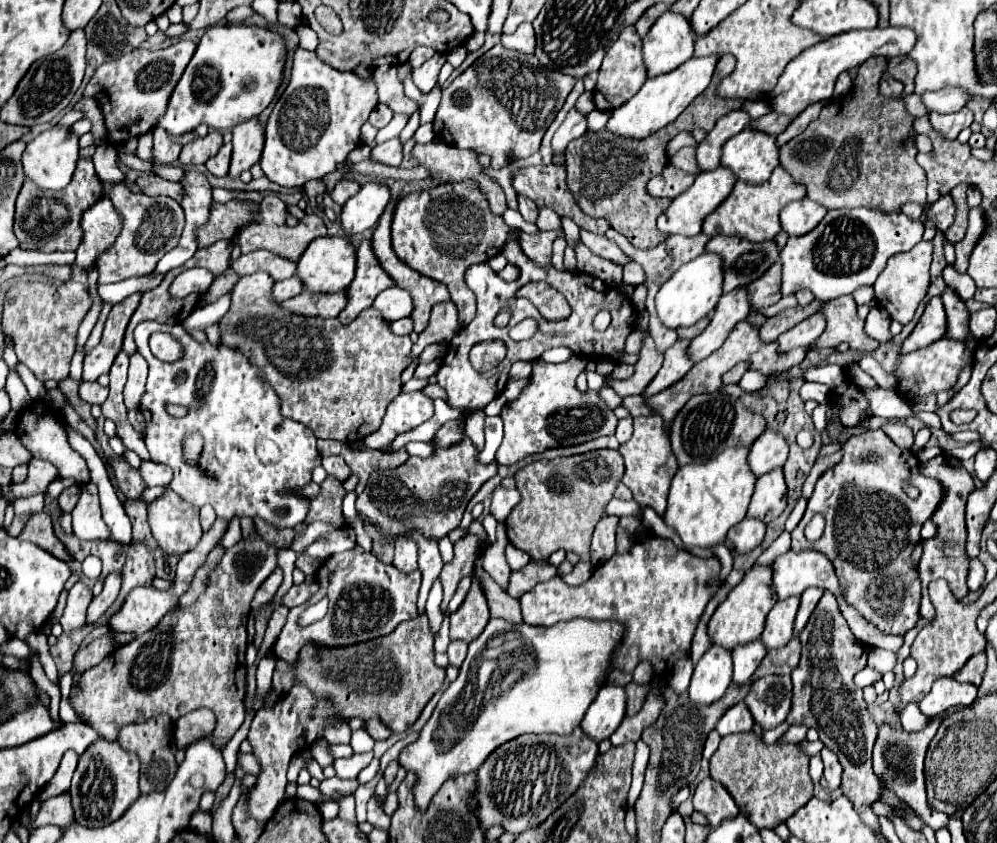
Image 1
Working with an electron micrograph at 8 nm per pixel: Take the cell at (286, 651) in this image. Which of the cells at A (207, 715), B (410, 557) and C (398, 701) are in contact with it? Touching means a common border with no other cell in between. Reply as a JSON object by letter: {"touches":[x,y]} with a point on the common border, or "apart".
{"A":"apart","B":{"touches":[402,571]},"C":{"touches":[342,645]}}

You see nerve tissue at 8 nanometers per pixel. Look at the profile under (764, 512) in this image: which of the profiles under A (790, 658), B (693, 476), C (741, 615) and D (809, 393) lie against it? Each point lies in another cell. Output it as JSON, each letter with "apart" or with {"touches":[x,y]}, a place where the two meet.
{"A":"apart","B":{"touches":[751,496]},"C":"apart","D":"apart"}

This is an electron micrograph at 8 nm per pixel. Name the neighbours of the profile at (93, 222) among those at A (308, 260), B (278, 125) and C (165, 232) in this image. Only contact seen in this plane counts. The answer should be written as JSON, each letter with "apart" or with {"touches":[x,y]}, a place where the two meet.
{"A":"apart","B":"apart","C":{"touches":[118,231]}}

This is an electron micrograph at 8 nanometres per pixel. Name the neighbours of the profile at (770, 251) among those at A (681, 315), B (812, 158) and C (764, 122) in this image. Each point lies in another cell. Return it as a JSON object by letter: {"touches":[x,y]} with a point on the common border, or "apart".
{"A":{"touches":[721,267]},"B":"apart","C":"apart"}

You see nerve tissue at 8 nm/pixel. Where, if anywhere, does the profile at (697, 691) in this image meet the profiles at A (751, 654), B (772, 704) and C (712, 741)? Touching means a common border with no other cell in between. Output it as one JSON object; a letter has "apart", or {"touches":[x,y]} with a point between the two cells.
{"A":{"touches":[732,666]},"B":"apart","C":"apart"}

